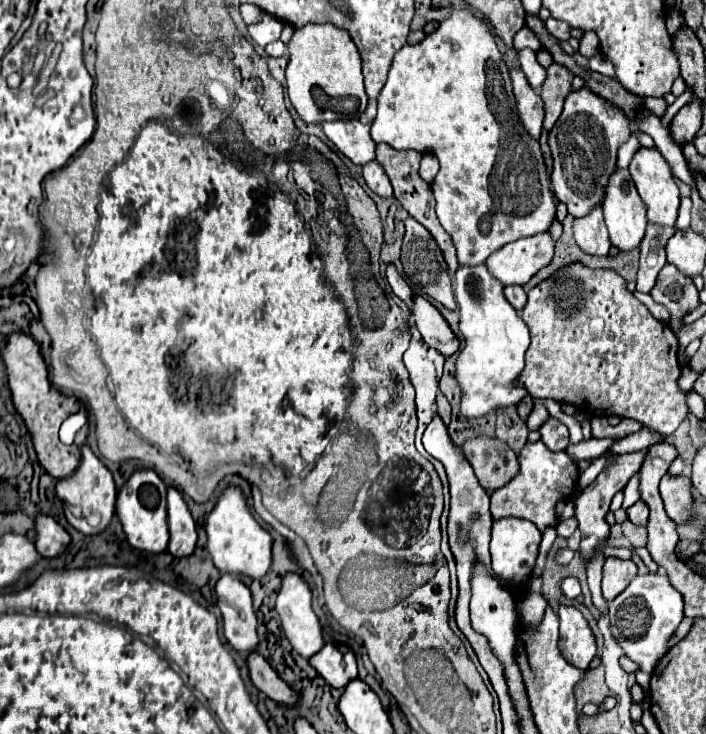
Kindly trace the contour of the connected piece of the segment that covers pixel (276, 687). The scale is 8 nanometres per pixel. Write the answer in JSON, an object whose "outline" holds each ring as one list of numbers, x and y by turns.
{"outline":[[258,651,248,655,248,667,250,667,252,683,272,701,284,707,294,707,298,703,296,691,278,677,278,673,268,665,268,661]]}

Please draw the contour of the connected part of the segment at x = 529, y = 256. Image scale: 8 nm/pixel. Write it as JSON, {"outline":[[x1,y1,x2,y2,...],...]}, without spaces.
{"outline":[[540,233,504,245,486,259,488,269,502,285,526,285,554,257,554,239]]}

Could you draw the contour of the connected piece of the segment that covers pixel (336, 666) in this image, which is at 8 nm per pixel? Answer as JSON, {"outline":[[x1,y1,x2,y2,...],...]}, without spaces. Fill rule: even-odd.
{"outline":[[326,643,324,649,310,659,310,663,334,689,344,689,358,677,354,653,350,649,342,653,334,643]]}

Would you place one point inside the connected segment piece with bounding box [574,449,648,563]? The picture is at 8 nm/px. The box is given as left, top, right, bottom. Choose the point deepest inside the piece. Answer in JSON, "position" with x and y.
{"position":[591,505]}

